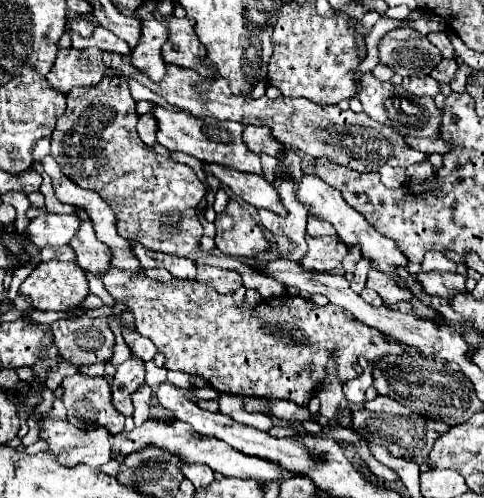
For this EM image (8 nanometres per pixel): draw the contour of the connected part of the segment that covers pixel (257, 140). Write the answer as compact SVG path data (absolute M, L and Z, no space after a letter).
M247 126L243 132L245 144L251 152L255 154L269 154L275 158L283 158L283 148L281 142L277 142L271 134L269 134L269 126Z

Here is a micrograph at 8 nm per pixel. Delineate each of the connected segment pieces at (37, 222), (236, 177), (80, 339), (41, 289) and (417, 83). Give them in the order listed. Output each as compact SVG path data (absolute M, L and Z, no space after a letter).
M45 214L29 222L27 236L39 248L69 244L77 234L81 218L77 214Z
M203 164L207 172L215 174L225 186L231 188L231 192L239 198L243 198L253 208L271 210L277 216L285 216L285 208L281 206L281 198L271 182L267 182L263 176L257 174L241 174L237 170L225 168L225 166L213 166Z
M71 318L51 324L59 354L77 366L109 360L115 336L105 318Z
M49 260L41 262L21 284L21 294L27 294L33 298L33 306L39 310L73 310L75 306L81 306L85 296L89 294L89 280L85 276L85 270L77 266L77 262L61 262L61 260Z
M417 76L417 78L409 80L407 90L415 96L435 96L439 92L439 82L433 80L431 76L425 76L425 78Z

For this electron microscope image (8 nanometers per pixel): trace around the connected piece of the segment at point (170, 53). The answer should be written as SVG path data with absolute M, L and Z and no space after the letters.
M165 16L165 22L169 28L169 40L163 46L165 62L177 64L181 68L191 68L207 78L213 78L215 72L199 64L199 58L205 56L205 48L201 46L201 42L193 32L193 20Z

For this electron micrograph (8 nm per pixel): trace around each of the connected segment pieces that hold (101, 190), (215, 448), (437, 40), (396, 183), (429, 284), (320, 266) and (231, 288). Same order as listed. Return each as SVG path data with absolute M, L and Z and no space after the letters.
M103 76L97 86L73 88L67 94L67 110L57 118L51 136L51 154L65 176L81 188L95 190L111 206L123 238L133 238L149 250L187 256L203 236L195 208L207 190L189 166L177 164L141 142L135 106L127 78L121 76Z
M149 418L143 426L137 426L135 430L131 432L119 432L119 434L113 434L111 436L111 450L113 452L119 452L119 454L131 454L135 450L141 450L145 446L159 446L159 448L165 448L169 450L171 454L177 454L183 462L187 464L205 464L209 468L213 468L215 472L221 472L223 476L235 476L235 478L253 478L253 480L273 480L273 482L285 482L293 476L299 476L297 472L291 472L291 470L285 470L283 466L277 466L277 462L273 460L265 460L265 458L257 458L257 456L249 456L249 454L243 454L235 448L231 448L229 444L225 444L223 440L215 438L215 436L205 436L205 434L199 434L197 430L193 430L191 424L187 422L181 422L181 420L173 420L173 422L163 422L163 420L155 420L155 418Z
M431 32L431 34L427 34L427 38L429 38L429 42L433 42L433 44L441 50L443 58L453 58L453 56L455 56L453 44L451 44L451 40L447 38L445 32Z
M384 164L379 169L379 174L381 174L381 182L387 188L399 188L399 186L404 186L407 182L406 170L403 170L403 168L394 168Z
M417 272L415 274L419 284L427 294L433 296L443 296L443 298L453 298L457 292L465 292L465 276L459 272Z
M305 236L309 250L307 256L301 260L303 266L311 270L323 270L331 272L341 265L343 258L347 255L348 248L336 238L329 236Z
M197 266L197 282L215 288L219 294L229 294L241 288L241 274L235 270L223 270L215 266Z

